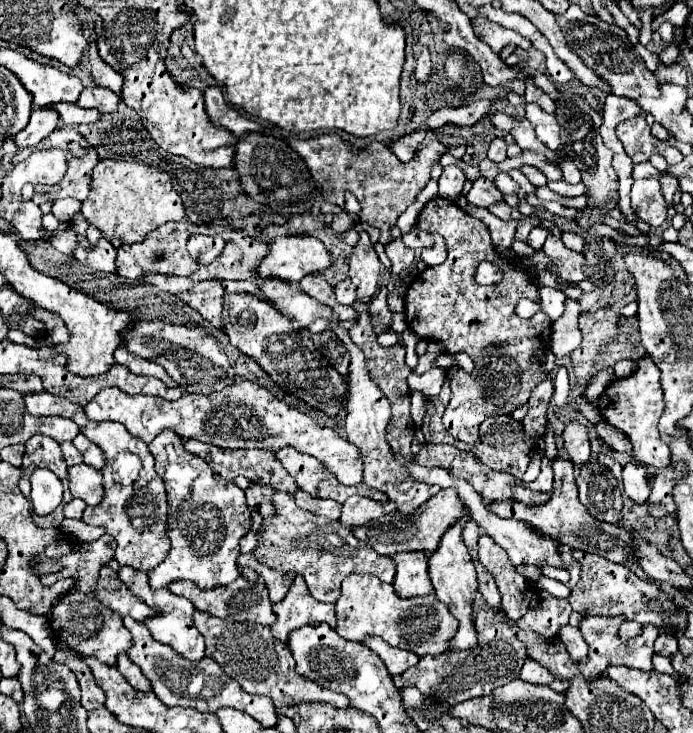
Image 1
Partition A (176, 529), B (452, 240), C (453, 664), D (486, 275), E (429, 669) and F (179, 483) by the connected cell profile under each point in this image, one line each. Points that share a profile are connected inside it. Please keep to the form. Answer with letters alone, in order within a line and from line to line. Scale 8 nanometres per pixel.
A F
B
C E
D

